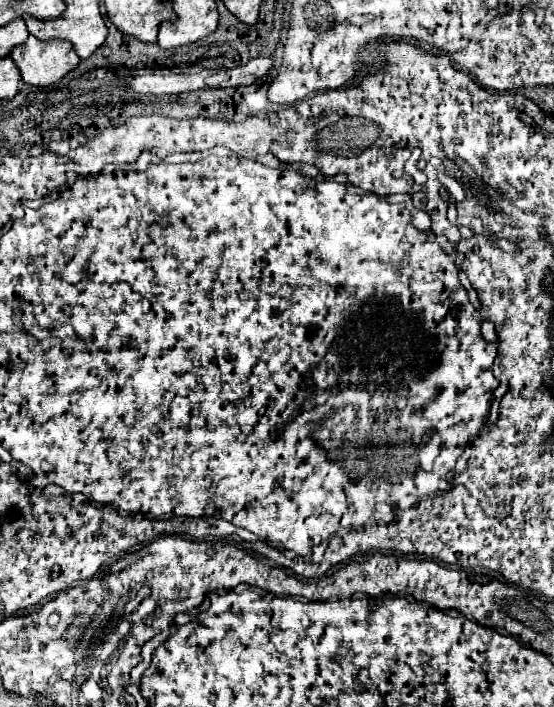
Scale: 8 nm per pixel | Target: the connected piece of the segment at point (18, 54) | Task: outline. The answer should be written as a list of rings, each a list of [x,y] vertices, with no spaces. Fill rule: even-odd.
[[[30,35],[26,43],[14,47],[10,57],[20,69],[22,79],[38,87],[60,81],[80,63],[70,43],[62,43],[60,39],[50,39],[50,43],[42,43],[40,39],[34,39],[34,35]]]

